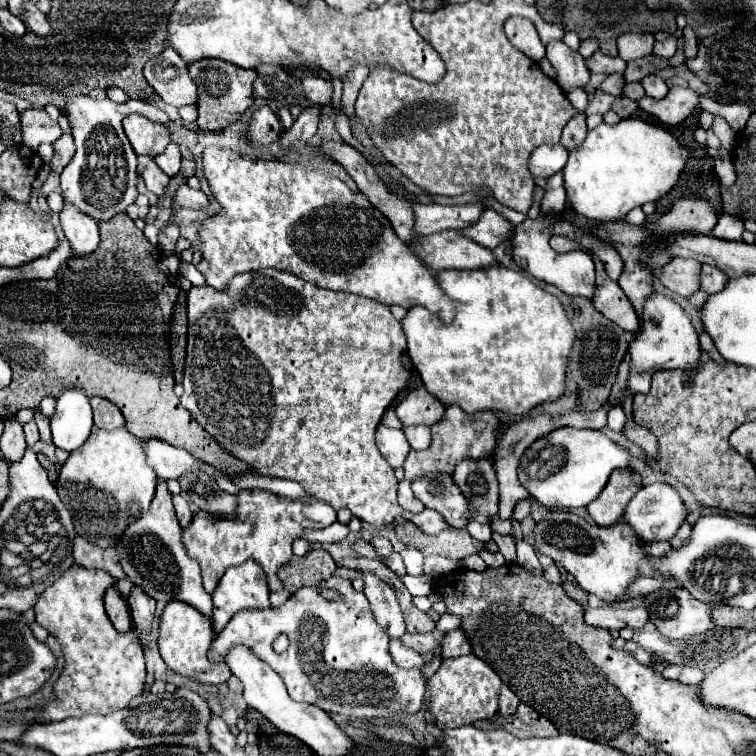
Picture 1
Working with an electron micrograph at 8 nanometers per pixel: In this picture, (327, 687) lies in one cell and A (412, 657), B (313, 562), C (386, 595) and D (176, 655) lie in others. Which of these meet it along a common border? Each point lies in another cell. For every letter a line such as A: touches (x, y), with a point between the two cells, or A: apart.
A: touches (395, 662)
B: touches (304, 586)
C: touches (374, 617)
D: touches (208, 655)

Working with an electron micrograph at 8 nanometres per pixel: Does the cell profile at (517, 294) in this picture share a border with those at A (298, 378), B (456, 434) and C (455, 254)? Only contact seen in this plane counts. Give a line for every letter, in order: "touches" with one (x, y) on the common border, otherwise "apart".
A: touches (404, 334)
B: touches (469, 412)
C: touches (468, 269)

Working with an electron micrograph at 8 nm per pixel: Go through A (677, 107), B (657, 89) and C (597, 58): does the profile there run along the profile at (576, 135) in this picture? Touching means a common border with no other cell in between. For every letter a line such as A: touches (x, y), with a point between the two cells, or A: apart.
A: apart
B: apart
C: apart

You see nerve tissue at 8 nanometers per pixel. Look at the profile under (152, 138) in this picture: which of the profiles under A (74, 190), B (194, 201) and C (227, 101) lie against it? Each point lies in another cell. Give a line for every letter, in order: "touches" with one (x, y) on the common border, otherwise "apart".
A: touches (126, 133)
B: apart
C: apart

